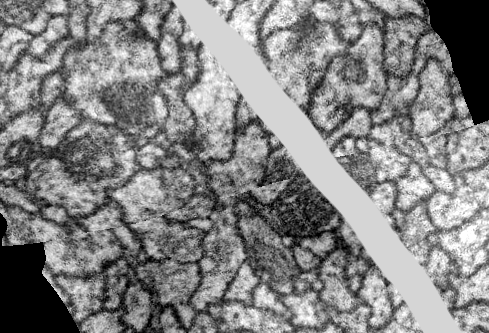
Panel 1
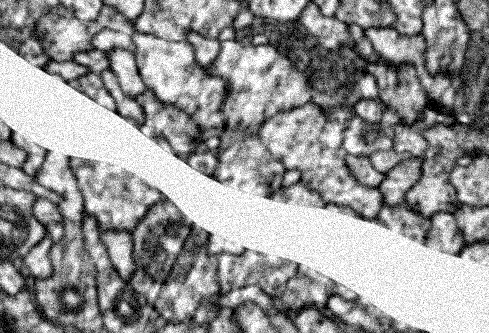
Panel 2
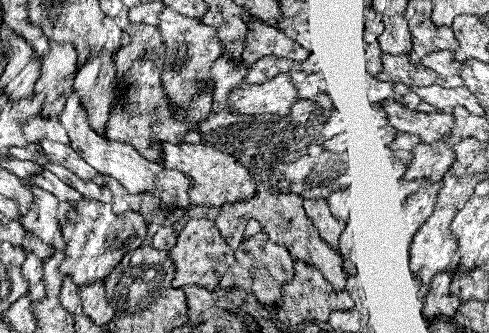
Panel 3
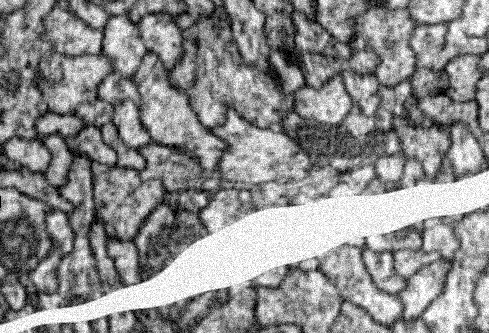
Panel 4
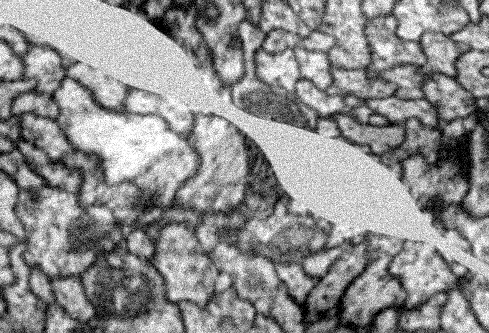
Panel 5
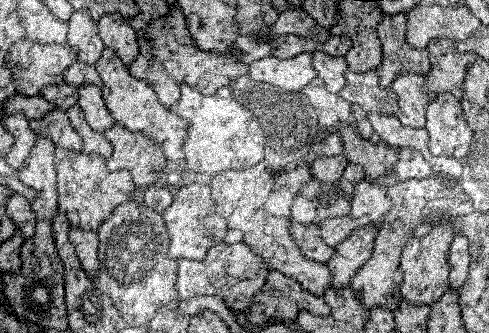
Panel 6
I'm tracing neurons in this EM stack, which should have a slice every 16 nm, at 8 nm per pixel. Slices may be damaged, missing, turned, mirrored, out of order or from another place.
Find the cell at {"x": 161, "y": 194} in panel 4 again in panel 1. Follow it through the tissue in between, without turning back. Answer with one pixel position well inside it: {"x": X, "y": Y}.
{"x": 96, "y": 82}

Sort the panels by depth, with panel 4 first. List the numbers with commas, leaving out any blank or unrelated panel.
4, 6, 2, 3, 5, 1

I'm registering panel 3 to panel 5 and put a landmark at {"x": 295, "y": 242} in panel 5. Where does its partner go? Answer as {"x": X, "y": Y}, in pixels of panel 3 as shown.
{"x": 326, "y": 177}

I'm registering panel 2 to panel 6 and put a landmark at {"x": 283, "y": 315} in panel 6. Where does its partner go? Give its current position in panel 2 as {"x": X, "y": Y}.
{"x": 314, "y": 299}

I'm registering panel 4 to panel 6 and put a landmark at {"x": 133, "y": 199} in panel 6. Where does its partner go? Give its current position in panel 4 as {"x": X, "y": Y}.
{"x": 167, "y": 203}

